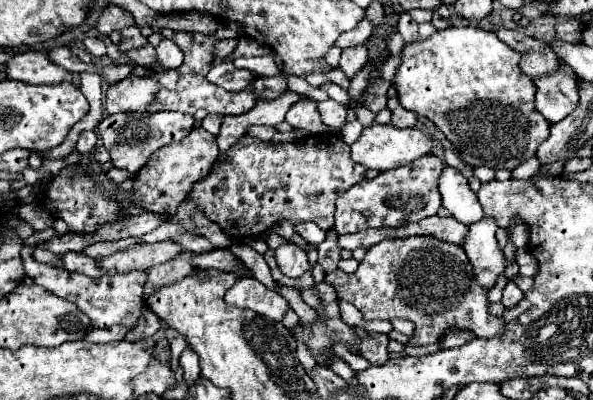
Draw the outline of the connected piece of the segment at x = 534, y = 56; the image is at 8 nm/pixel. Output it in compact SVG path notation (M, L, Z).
M496 25L494 33L514 51L518 51L522 55L520 59L520 69L522 73L526 73L528 77L540 77L544 73L554 71L554 67L558 65L556 55L550 51L550 47L546 47L544 41L540 39L532 39L526 37L522 31L518 29L506 29L504 25Z

